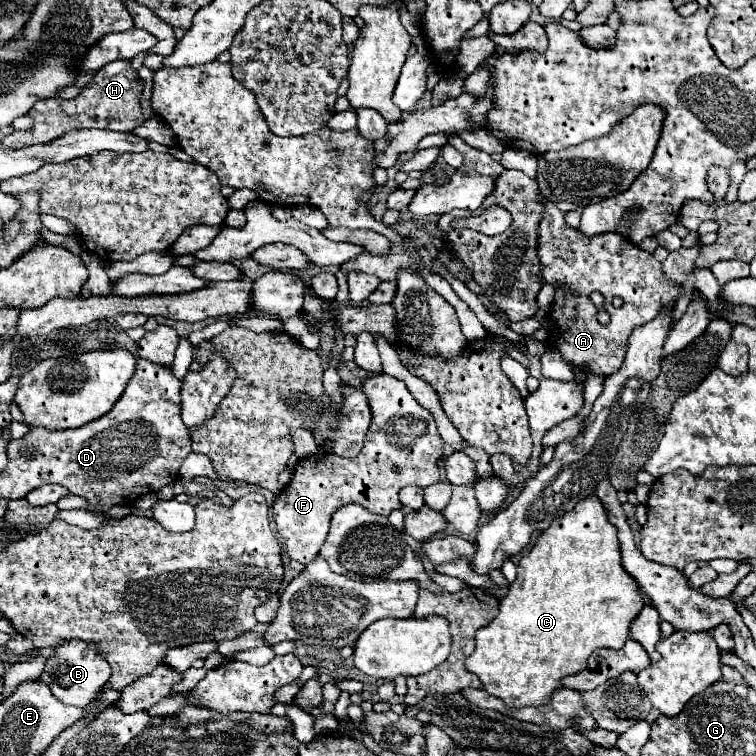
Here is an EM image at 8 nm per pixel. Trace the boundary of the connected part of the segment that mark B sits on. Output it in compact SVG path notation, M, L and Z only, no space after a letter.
M65 641L61 647L55 649L55 657L47 659L47 665L41 673L41 679L49 685L53 695L65 705L75 707L87 707L91 701L95 701L101 687L109 681L109 677L111 677L109 663L95 651L95 647L89 647L85 641Z

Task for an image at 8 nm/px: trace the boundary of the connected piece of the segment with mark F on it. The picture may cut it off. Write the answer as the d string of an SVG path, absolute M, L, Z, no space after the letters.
M379 373L365 379L361 391L371 407L371 425L361 453L355 459L317 453L299 461L291 483L273 503L277 531L285 539L289 557L305 565L319 553L329 531L331 515L341 505L359 503L387 517L393 509L401 509L397 495L403 487L427 487L440 479L437 464L443 457L443 439L435 427L433 415L413 399L405 383Z

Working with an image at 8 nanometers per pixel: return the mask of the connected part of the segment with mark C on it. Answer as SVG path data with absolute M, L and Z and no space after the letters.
M591 495L581 501L571 513L565 513L545 529L535 547L521 557L517 579L509 587L509 595L499 605L495 621L477 631L477 647L467 657L465 669L479 677L489 695L503 699L509 709L527 705L547 705L553 691L561 689L561 679L587 669L587 659L595 649L621 649L629 639L629 625L643 609L639 585L621 565L621 549L615 527L607 521L603 503Z

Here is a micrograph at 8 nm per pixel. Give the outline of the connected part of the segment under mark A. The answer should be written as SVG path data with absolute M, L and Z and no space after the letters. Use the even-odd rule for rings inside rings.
M543 201L545 215L541 221L539 237L539 259L541 259L541 279L543 283L567 285L577 291L577 295L565 295L559 291L553 301L553 311L549 317L549 347L555 347L563 361L573 367L583 367L585 371L597 375L613 375L627 349L627 339L631 331L655 317L659 307L669 305L681 293L681 287L671 285L661 271L661 263L637 245L631 247L623 233L607 233L593 237L593 241L583 241L577 229L571 229L563 221L563 213L555 209L549 201ZM599 291L603 295L603 309L609 313L609 323L599 325L599 309L591 301L591 293Z

